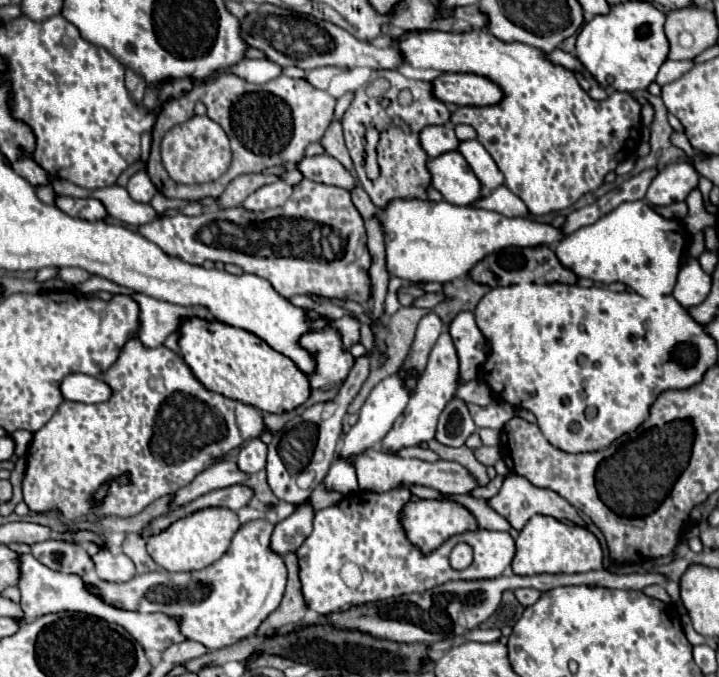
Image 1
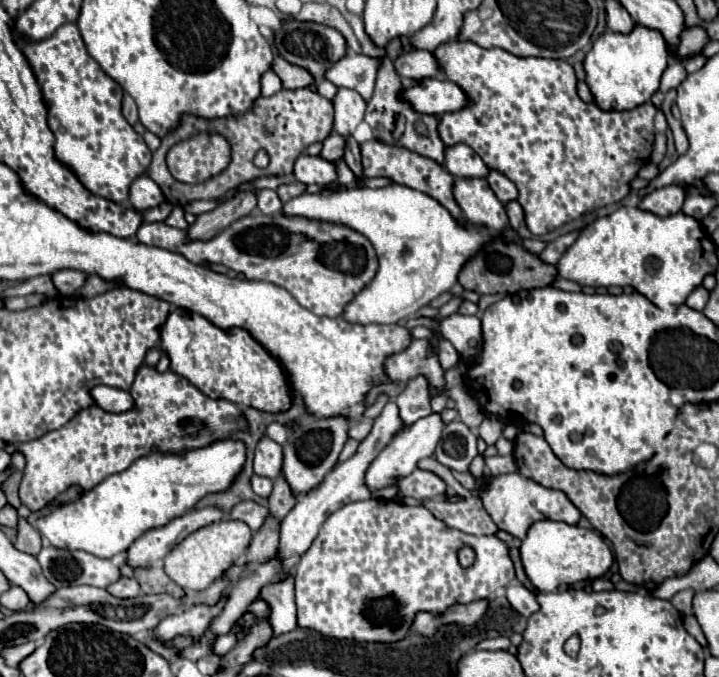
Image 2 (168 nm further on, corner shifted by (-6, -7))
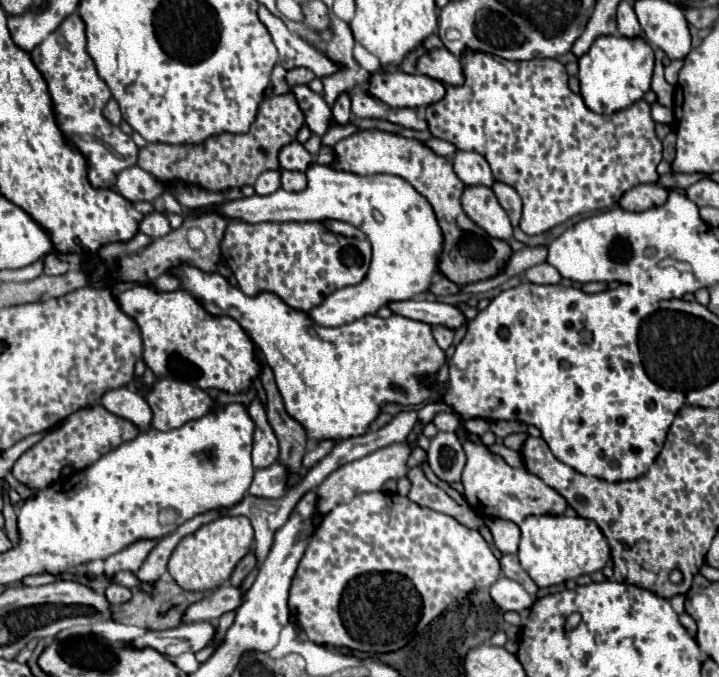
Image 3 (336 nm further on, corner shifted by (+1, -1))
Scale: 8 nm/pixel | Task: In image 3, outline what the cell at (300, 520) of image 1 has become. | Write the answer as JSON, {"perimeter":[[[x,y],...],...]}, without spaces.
{"perimeter":[[[210,621],[180,623],[176,629],[148,631],[144,637],[134,639],[132,645],[138,649],[156,649],[164,657],[178,657],[180,653],[198,653],[200,649],[204,649],[212,641],[214,631],[216,627]]]}

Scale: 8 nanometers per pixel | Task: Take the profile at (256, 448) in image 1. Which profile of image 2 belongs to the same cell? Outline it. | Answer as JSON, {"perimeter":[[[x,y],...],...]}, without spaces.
{"perimeter":[[[267,435],[261,437],[255,449],[255,459],[253,459],[253,469],[261,477],[275,479],[281,473],[283,467],[283,447],[269,439]]]}

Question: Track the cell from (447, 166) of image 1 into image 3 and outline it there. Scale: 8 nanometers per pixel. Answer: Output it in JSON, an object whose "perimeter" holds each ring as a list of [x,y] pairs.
{"perimeter":[[[484,185],[464,187],[462,209],[488,235],[504,239],[504,241],[510,239],[510,235],[512,235],[510,219],[504,213],[504,209],[500,207],[500,203],[490,187],[484,187]]]}

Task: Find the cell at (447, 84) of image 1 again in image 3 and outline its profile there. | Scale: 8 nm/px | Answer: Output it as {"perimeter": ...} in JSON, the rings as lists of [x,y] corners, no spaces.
{"perimeter":[[[402,71],[394,73],[374,73],[370,77],[370,89],[376,99],[394,109],[428,107],[446,95],[446,87],[440,81],[432,81],[420,73],[408,75]]]}

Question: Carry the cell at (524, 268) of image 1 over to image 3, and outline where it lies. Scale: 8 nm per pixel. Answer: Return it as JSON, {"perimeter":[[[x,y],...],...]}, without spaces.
{"perimeter":[[[376,129],[360,131],[360,133],[352,135],[352,137],[342,139],[340,143],[334,145],[334,151],[336,151],[334,169],[352,171],[352,173],[358,173],[358,175],[374,175],[374,173],[398,175],[398,177],[406,179],[418,193],[422,193],[422,195],[430,201],[430,205],[434,207],[434,213],[436,213],[436,217],[438,217],[438,223],[440,223],[440,227],[442,227],[442,231],[444,231],[444,251],[442,251],[442,257],[440,257],[440,273],[442,273],[444,277],[448,277],[452,283],[456,283],[456,285],[470,285],[470,283],[476,283],[476,281],[482,281],[482,279],[496,277],[498,273],[502,273],[502,271],[506,269],[506,263],[508,263],[508,259],[512,257],[510,245],[508,245],[506,241],[488,237],[488,233],[484,233],[484,229],[480,229],[480,227],[462,211],[460,195],[462,195],[462,191],[464,191],[464,183],[456,177],[450,159],[432,153],[426,145],[422,145],[422,143],[416,141],[416,139],[404,139],[404,137],[392,135],[392,133],[386,133],[386,131],[376,131]]]}

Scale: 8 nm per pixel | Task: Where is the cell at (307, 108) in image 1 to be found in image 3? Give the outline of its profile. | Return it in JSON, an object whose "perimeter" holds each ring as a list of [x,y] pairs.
{"perimeter":[[[292,91],[284,95],[272,95],[260,103],[258,115],[248,133],[220,133],[208,137],[200,145],[148,143],[138,153],[138,167],[152,173],[160,183],[184,181],[190,185],[198,185],[206,191],[226,191],[232,187],[254,185],[260,173],[280,169],[280,149],[284,145],[290,145],[304,125],[306,117]]]}

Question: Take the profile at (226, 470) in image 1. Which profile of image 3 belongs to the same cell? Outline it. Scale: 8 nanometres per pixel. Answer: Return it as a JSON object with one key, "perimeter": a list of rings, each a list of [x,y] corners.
{"perimeter":[[[274,463],[266,469],[256,469],[254,481],[250,485],[250,495],[280,499],[286,493],[286,469],[280,463]]]}

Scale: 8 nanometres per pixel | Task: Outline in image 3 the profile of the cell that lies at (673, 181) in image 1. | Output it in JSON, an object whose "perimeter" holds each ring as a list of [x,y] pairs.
{"perimeter":[[[644,183],[644,185],[636,185],[628,193],[624,193],[624,197],[620,199],[620,207],[628,209],[628,211],[644,211],[650,207],[664,205],[666,199],[668,199],[668,189],[664,189],[662,185]]]}

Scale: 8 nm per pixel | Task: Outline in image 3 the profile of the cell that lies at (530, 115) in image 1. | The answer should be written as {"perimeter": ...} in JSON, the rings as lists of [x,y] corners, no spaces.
{"perimeter":[[[466,49],[462,55],[460,55],[460,61],[462,61],[462,69],[464,69],[464,85],[448,85],[446,87],[446,97],[444,101],[438,101],[436,105],[432,107],[426,107],[426,121],[428,121],[428,131],[432,133],[432,137],[436,139],[444,139],[448,143],[452,143],[456,149],[462,149],[462,151],[476,151],[480,155],[486,157],[490,169],[492,169],[492,175],[496,181],[502,181],[502,183],[508,183],[512,185],[520,199],[522,199],[522,219],[520,219],[520,229],[528,235],[538,235],[538,233],[544,233],[548,229],[552,229],[554,225],[560,225],[562,221],[578,215],[578,213],[586,213],[586,211],[596,211],[596,209],[606,209],[606,207],[616,207],[620,197],[640,185],[640,183],[656,183],[658,181],[658,173],[656,173],[656,165],[660,163],[662,159],[662,143],[660,139],[656,137],[656,131],[654,131],[654,121],[650,117],[650,105],[640,99],[636,101],[634,105],[630,105],[628,109],[622,109],[622,111],[616,111],[614,115],[598,115],[594,111],[590,111],[586,105],[584,105],[584,99],[580,95],[574,95],[568,87],[568,73],[566,73],[566,67],[556,61],[556,59],[530,59],[530,61],[508,61],[508,59],[502,59],[502,57],[496,57],[496,55],[490,55],[490,53],[480,53],[480,51],[470,51]]]}

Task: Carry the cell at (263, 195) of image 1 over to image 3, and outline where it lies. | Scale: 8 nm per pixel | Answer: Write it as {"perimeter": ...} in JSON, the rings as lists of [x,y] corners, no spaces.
{"perimeter":[[[264,171],[254,183],[254,191],[258,195],[270,195],[278,189],[280,189],[280,171]]]}

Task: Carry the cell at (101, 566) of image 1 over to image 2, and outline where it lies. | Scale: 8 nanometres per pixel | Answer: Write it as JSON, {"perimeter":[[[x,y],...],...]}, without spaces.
{"perimeter":[[[119,579],[119,583],[113,583],[111,587],[107,587],[107,591],[119,599],[131,599],[131,597],[137,597],[141,591],[139,591],[139,583],[135,583],[135,579]]]}

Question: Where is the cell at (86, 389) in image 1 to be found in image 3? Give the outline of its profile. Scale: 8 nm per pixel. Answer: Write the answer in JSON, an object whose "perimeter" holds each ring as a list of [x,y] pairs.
{"perimeter":[[[120,387],[120,389],[110,389],[108,393],[102,395],[100,403],[114,415],[124,417],[128,421],[132,421],[134,425],[138,425],[140,431],[148,431],[150,429],[150,421],[152,421],[152,411],[146,403],[146,399],[128,389],[128,387]]]}

